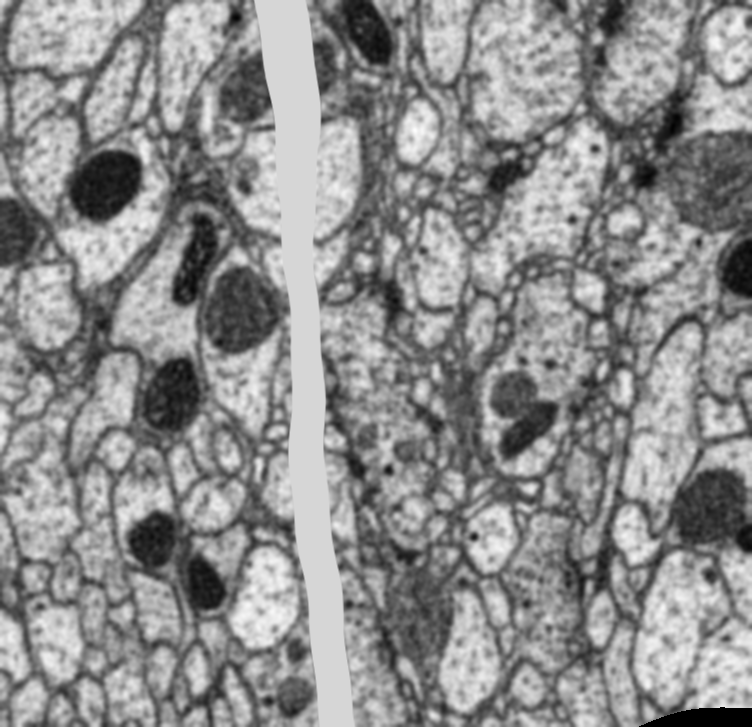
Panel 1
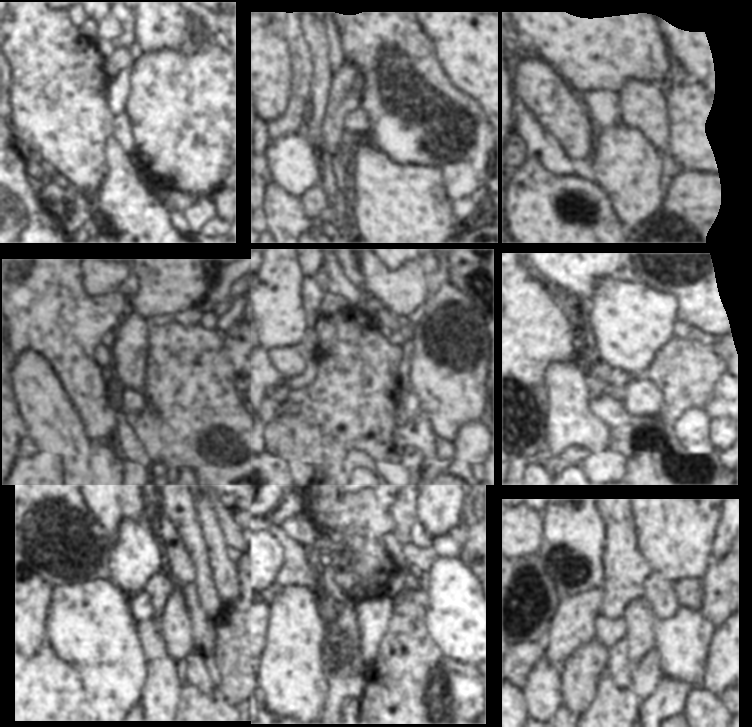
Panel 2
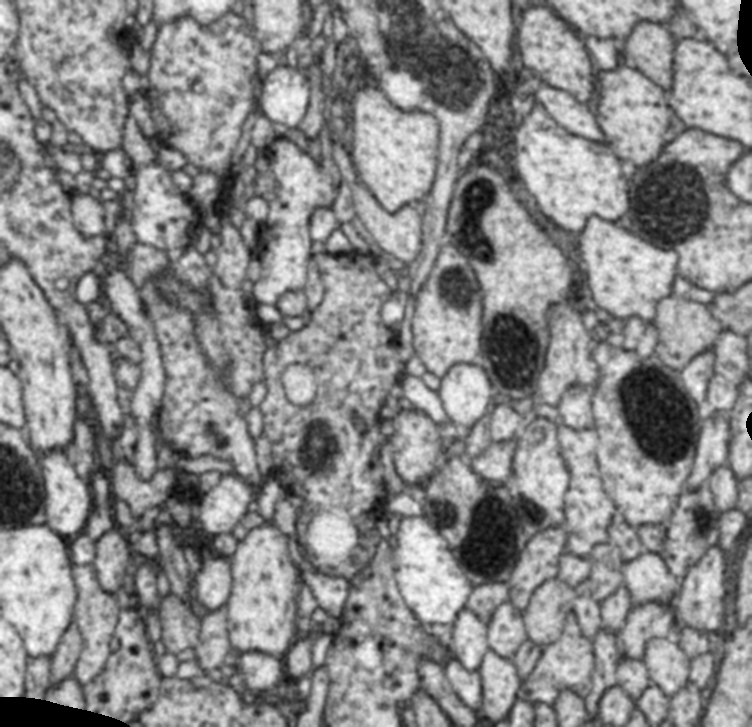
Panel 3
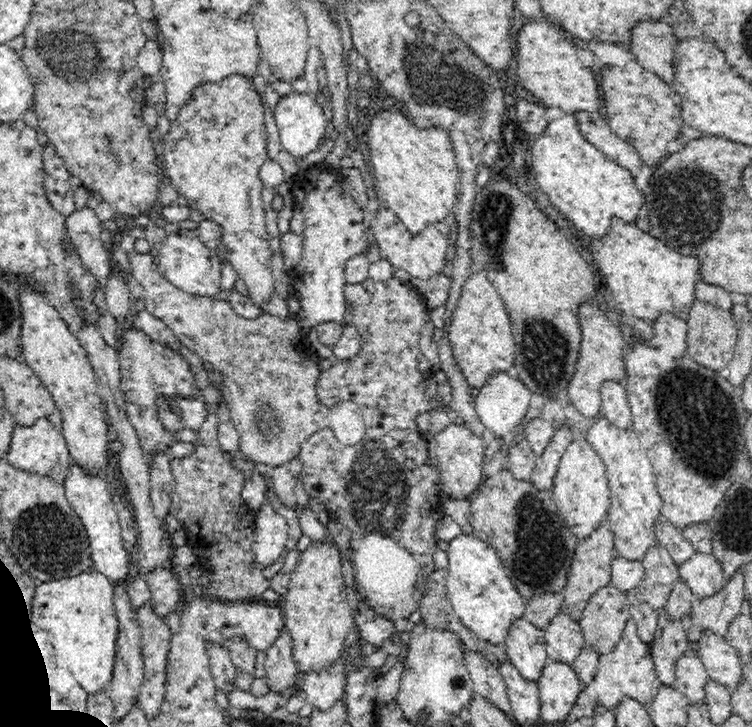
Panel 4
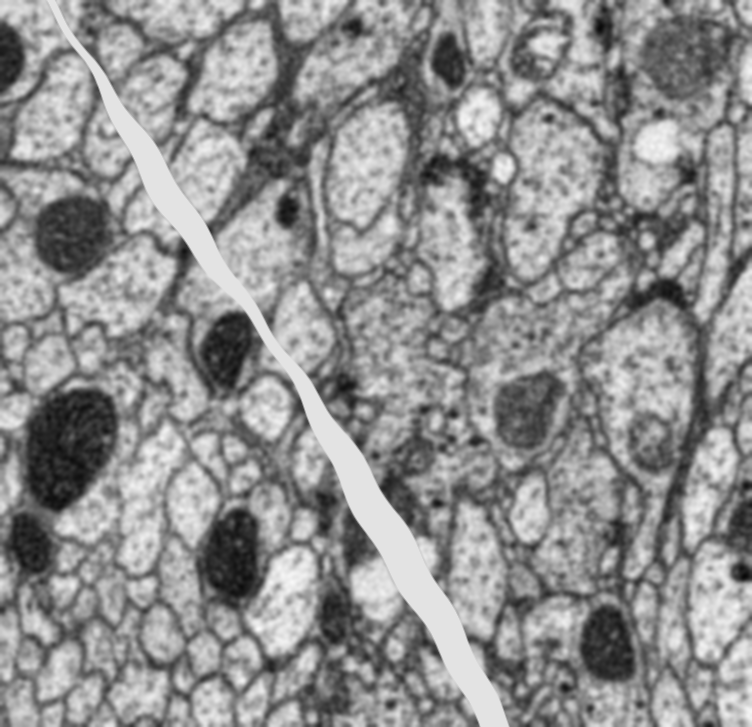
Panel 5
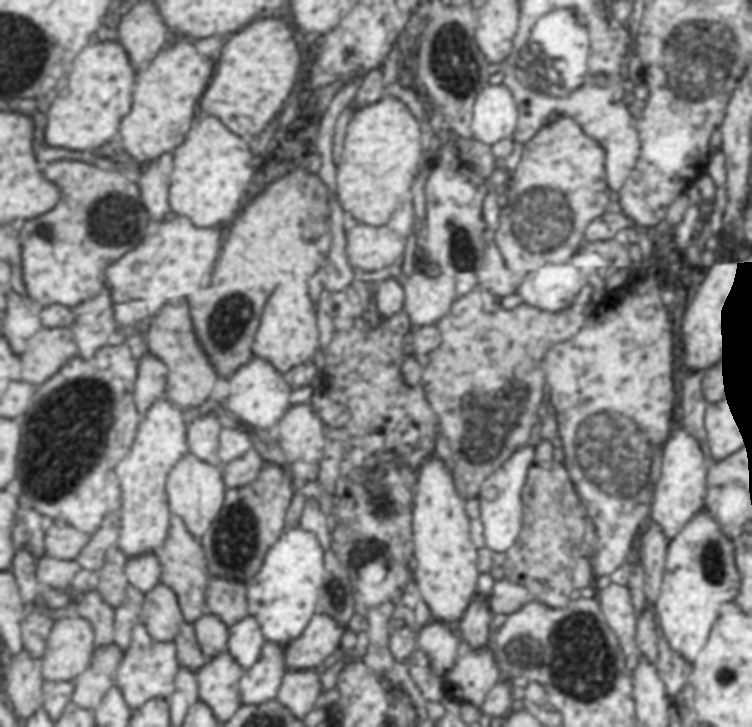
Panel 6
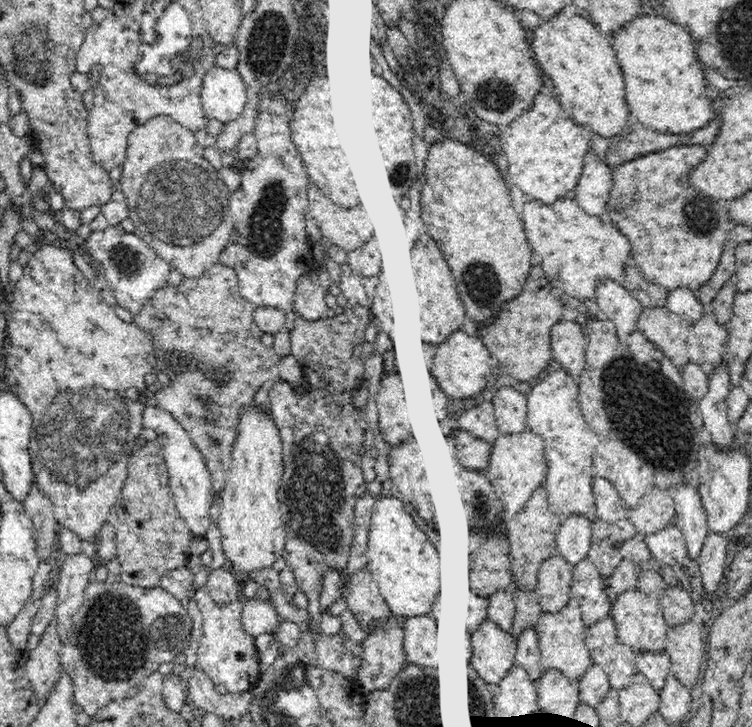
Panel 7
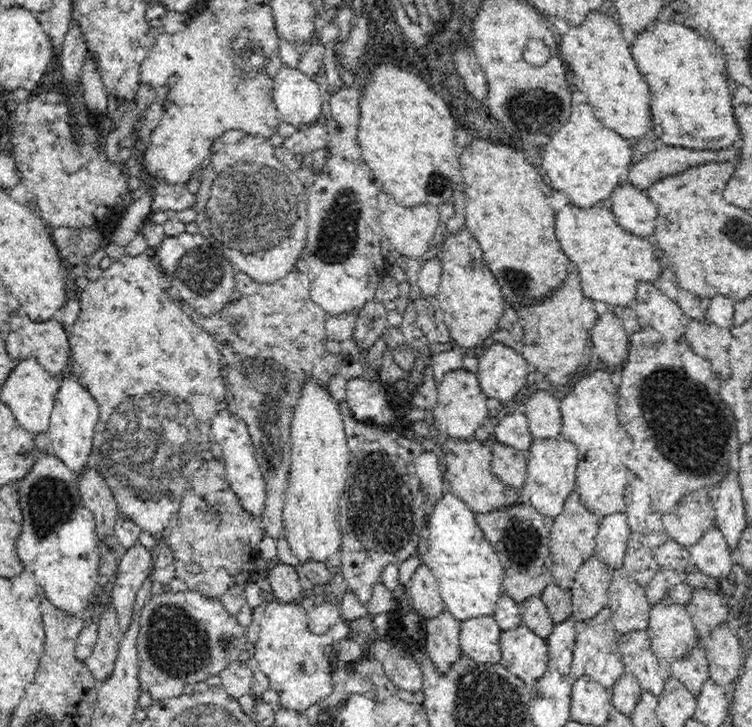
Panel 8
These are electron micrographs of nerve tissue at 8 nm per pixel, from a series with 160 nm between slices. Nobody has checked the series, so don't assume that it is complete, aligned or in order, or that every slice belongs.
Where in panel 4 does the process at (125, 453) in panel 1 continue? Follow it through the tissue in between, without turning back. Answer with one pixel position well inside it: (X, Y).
(615, 401)

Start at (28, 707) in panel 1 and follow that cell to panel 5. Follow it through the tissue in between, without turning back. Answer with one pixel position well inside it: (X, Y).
(62, 667)

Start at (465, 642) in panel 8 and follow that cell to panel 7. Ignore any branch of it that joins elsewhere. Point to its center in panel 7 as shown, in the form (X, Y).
(425, 645)

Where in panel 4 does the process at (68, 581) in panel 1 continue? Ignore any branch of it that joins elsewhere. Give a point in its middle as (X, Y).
(669, 535)

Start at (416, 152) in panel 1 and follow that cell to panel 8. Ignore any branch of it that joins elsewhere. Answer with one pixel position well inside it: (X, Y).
(296, 96)

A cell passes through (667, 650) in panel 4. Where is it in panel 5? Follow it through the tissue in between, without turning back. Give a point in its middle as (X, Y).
(96, 637)

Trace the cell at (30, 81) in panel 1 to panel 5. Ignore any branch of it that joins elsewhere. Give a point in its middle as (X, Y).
(119, 47)

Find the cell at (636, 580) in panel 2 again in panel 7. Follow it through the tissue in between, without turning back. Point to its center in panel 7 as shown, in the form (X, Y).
(553, 411)

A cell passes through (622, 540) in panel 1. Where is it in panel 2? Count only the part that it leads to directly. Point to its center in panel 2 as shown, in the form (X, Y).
(135, 556)

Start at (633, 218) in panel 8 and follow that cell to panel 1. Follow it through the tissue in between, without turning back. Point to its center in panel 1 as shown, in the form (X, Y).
(142, 104)

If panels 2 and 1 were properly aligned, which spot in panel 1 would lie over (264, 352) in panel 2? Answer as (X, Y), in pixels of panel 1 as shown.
(457, 311)

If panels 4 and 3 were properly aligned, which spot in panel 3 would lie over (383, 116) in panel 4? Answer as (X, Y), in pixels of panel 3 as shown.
(362, 84)

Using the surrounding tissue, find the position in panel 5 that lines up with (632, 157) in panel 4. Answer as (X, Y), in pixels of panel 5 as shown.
(117, 183)

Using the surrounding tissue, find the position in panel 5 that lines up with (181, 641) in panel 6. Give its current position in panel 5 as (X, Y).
(180, 650)

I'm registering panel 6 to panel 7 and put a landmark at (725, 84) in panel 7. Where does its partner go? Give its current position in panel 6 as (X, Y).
(44, 100)

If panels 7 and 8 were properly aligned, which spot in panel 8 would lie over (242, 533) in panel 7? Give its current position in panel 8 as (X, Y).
(306, 542)

